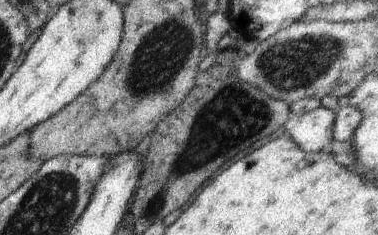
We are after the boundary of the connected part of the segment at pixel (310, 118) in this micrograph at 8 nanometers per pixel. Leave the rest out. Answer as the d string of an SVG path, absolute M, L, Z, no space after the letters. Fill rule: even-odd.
M324 106L303 115L290 112L284 125L286 134L295 141L295 145L299 145L299 149L319 153L329 149L332 143L335 115Z

